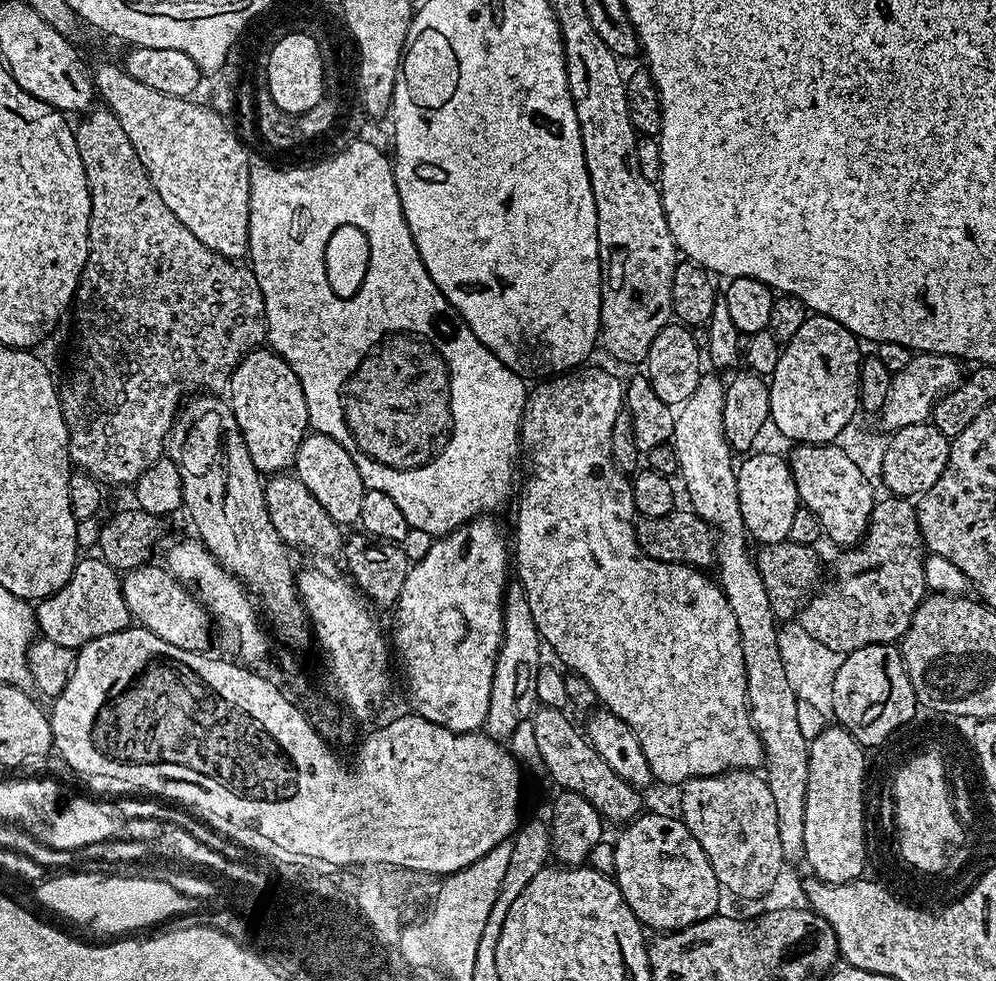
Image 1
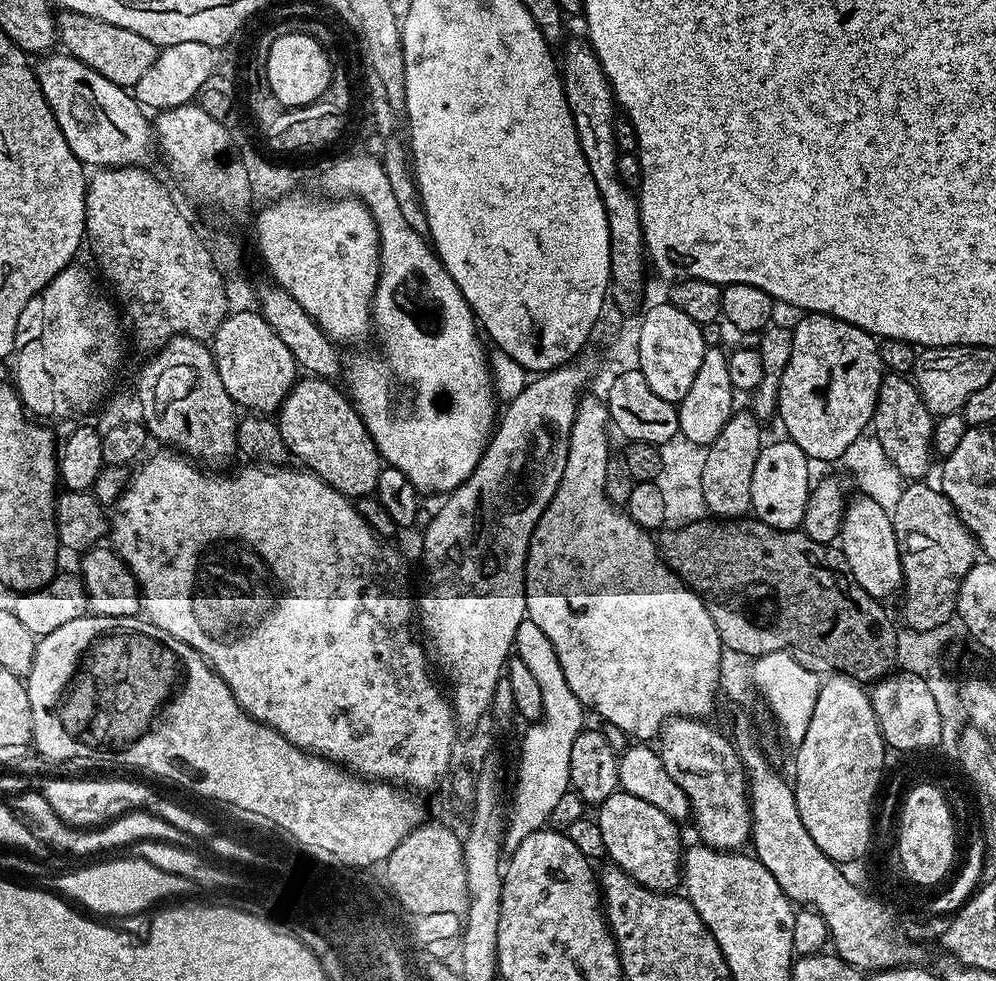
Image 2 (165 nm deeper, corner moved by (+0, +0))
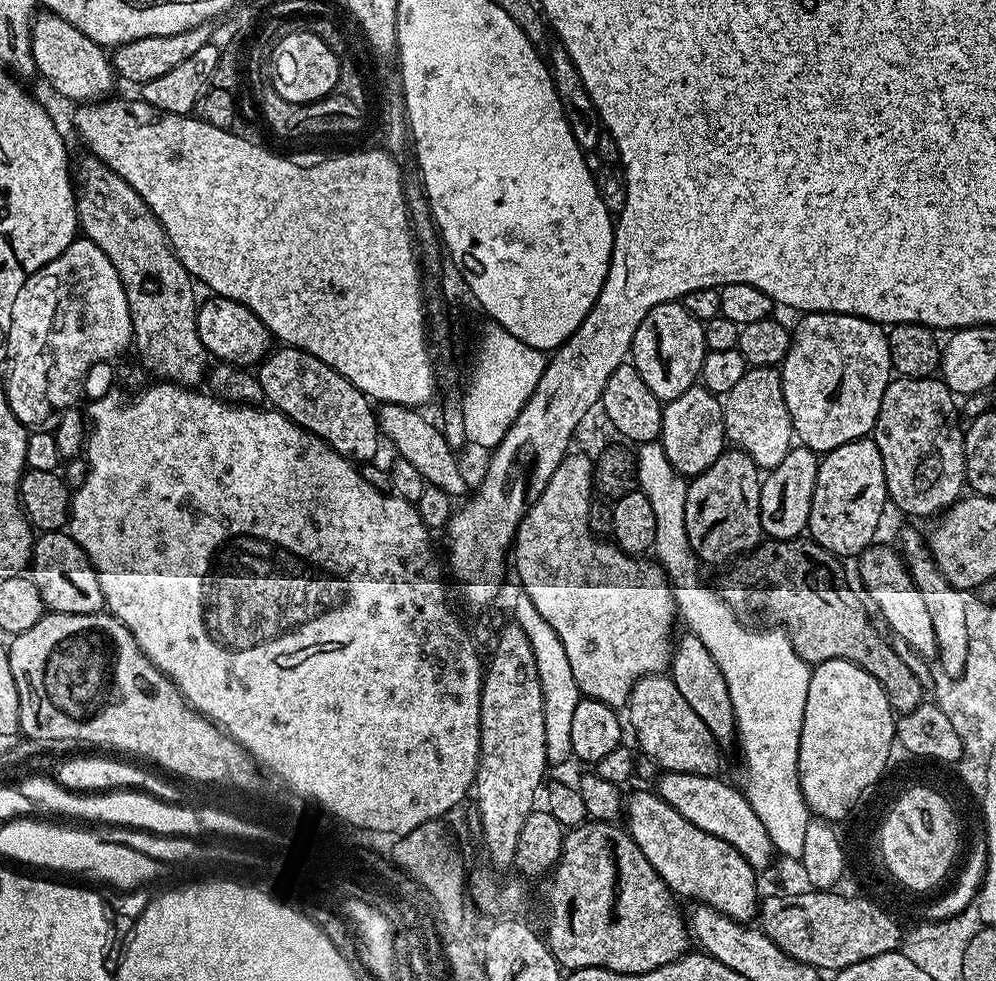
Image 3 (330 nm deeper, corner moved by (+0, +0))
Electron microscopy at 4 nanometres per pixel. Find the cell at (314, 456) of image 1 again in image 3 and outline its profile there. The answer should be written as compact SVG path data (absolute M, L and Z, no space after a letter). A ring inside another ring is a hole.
M287 346L278 348L269 351L258 365L258 379L265 401L298 426L325 440L334 451L348 460L371 462L382 435L368 397L342 378L342 374L309 352Z

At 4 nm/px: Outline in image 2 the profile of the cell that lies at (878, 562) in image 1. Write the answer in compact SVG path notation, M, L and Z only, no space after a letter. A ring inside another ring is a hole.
M908 482L905 483L902 490L902 498L898 498L898 506L891 513L892 525L896 531L896 541L900 547L900 561L902 562L902 570L904 571L904 582L902 585L902 597L904 596L904 624L909 629L914 631L928 631L933 630L934 627L945 623L948 618L957 613L956 603L958 602L958 594L962 582L966 578L966 574L970 569L978 563L978 545L973 536L968 533L968 528L962 521L956 517L956 511L952 503L944 497L944 493L940 491L939 487L928 485L928 482Z

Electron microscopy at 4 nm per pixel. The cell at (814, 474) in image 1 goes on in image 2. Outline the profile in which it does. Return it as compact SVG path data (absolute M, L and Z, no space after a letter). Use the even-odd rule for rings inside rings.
M863 494L854 496L847 501L844 510L838 547L850 566L850 574L854 574L854 582L858 582L858 586L862 586L866 594L884 602L887 601L887 596L892 596L895 592L897 595L904 582L904 571L900 561L901 551L896 541L896 531L889 511L878 506L874 498Z

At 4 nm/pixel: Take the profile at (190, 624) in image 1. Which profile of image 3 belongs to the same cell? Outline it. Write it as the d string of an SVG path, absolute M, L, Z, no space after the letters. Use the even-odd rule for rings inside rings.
M67 531L45 532L35 541L30 561L30 578L38 586L48 612L90 614L100 612L105 607L102 586L94 566Z

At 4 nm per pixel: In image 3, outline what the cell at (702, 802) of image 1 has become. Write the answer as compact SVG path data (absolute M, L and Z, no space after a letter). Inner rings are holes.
M657 674L637 680L627 703L626 720L636 731L639 751L652 758L664 772L715 776L721 771L721 745L710 734L706 722L702 722L702 718L698 718L698 714L694 714L694 709L686 703L686 698L682 698L671 675Z

